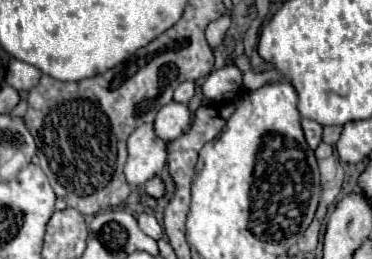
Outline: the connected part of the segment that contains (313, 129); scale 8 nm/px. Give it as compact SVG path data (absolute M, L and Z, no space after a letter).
M302 119L302 129L304 129L304 135L306 135L306 141L312 149L318 147L318 143L322 141L322 125L312 121L312 119Z

